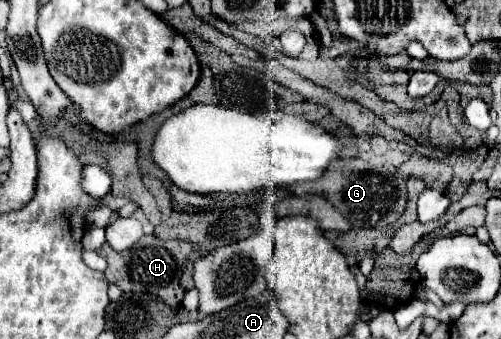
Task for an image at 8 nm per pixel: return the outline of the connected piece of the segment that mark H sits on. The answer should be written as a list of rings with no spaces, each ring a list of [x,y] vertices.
[[[146,235],[130,251],[116,253],[106,243],[98,251],[108,261],[106,279],[110,283],[118,285],[122,291],[130,291],[130,293],[134,293],[134,291],[152,293],[152,295],[164,299],[166,305],[170,305],[170,307],[178,307],[182,303],[184,289],[180,287],[178,279],[180,279],[180,273],[182,273],[182,267],[186,263],[186,259],[188,259],[188,253],[190,253],[190,245],[188,243],[184,243],[180,239],[164,241],[164,239],[154,237],[154,235]]]

